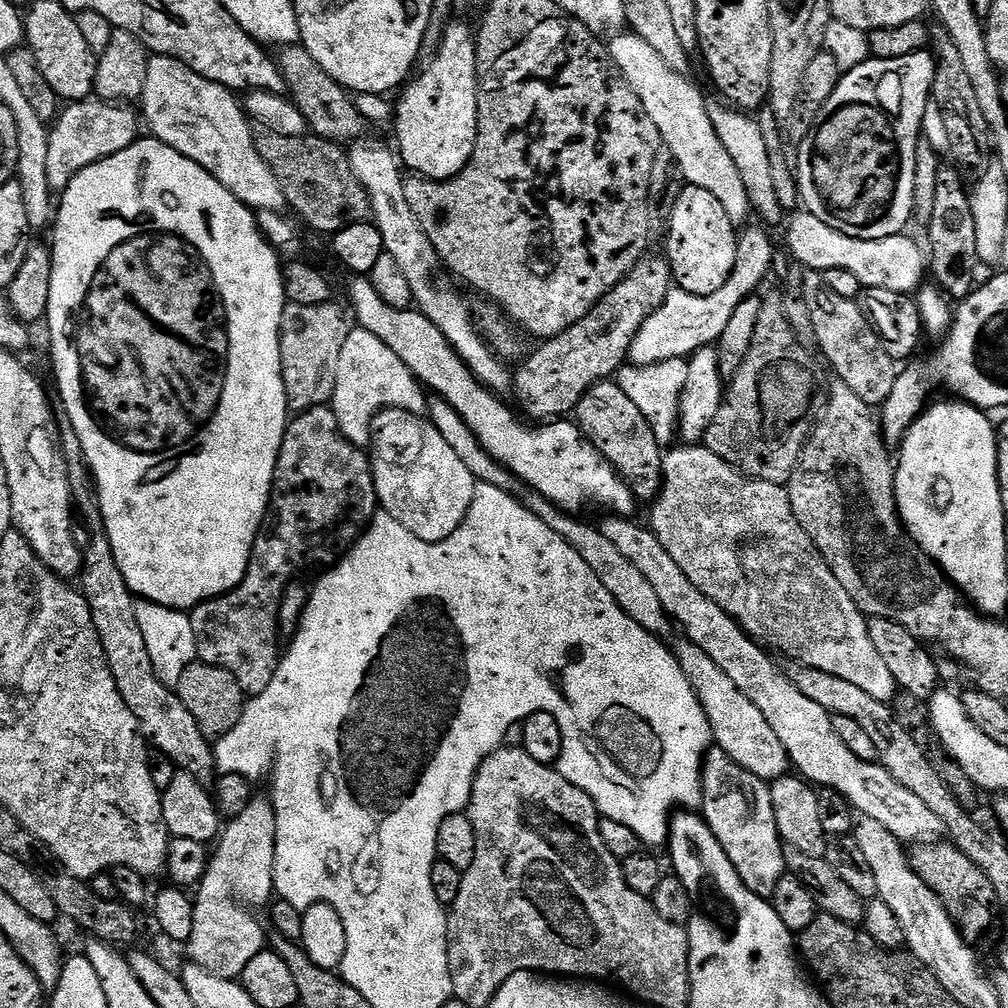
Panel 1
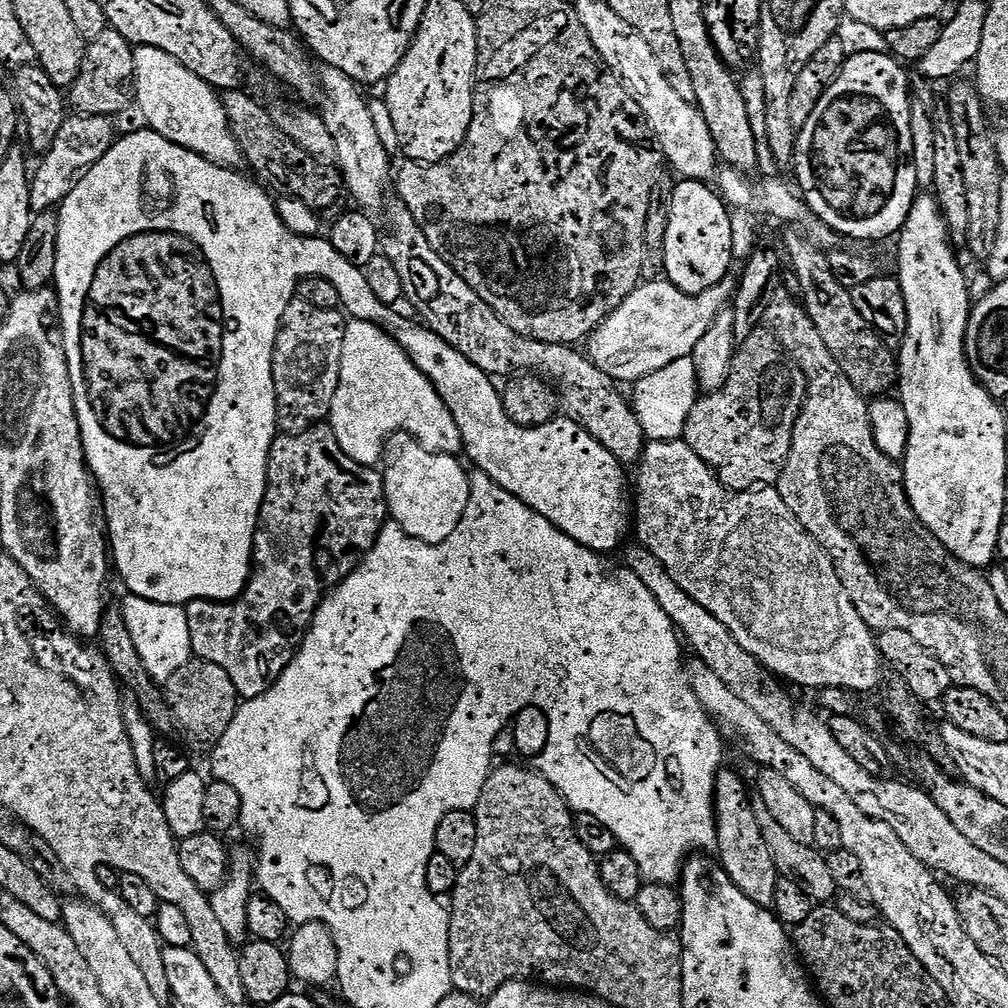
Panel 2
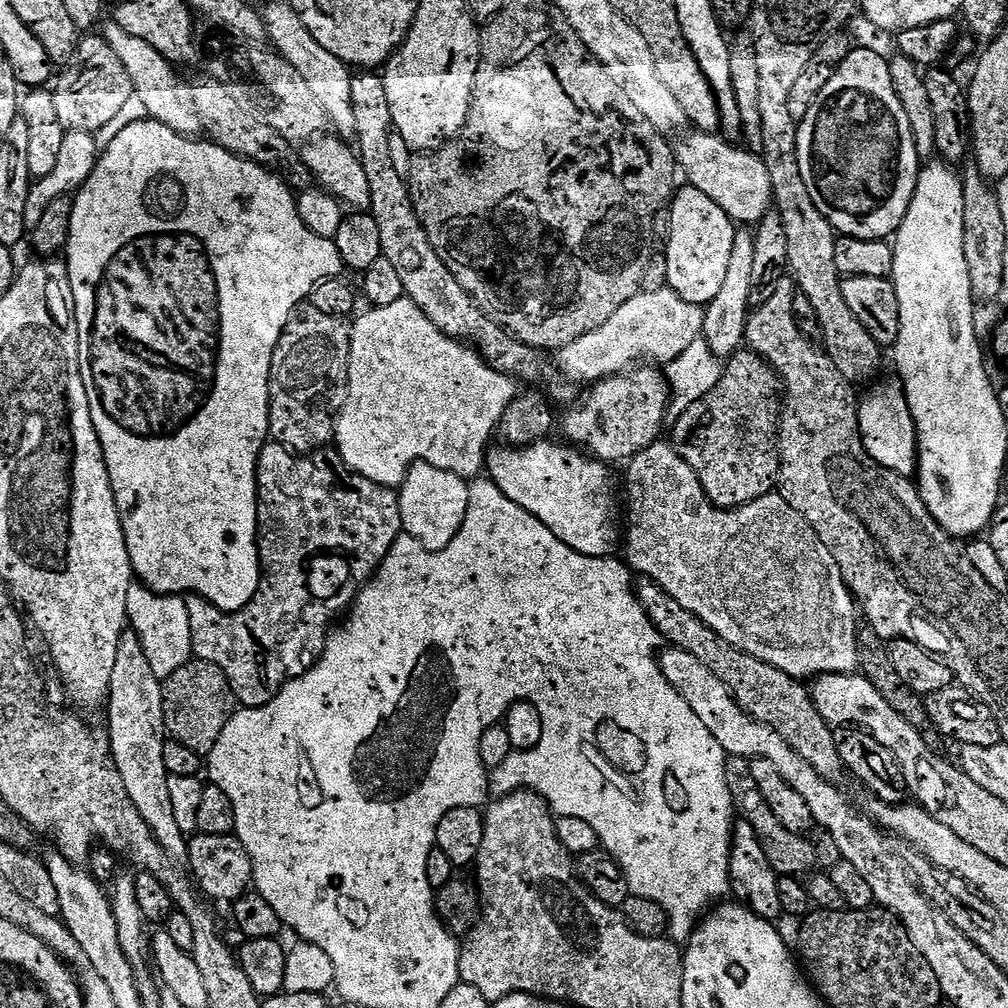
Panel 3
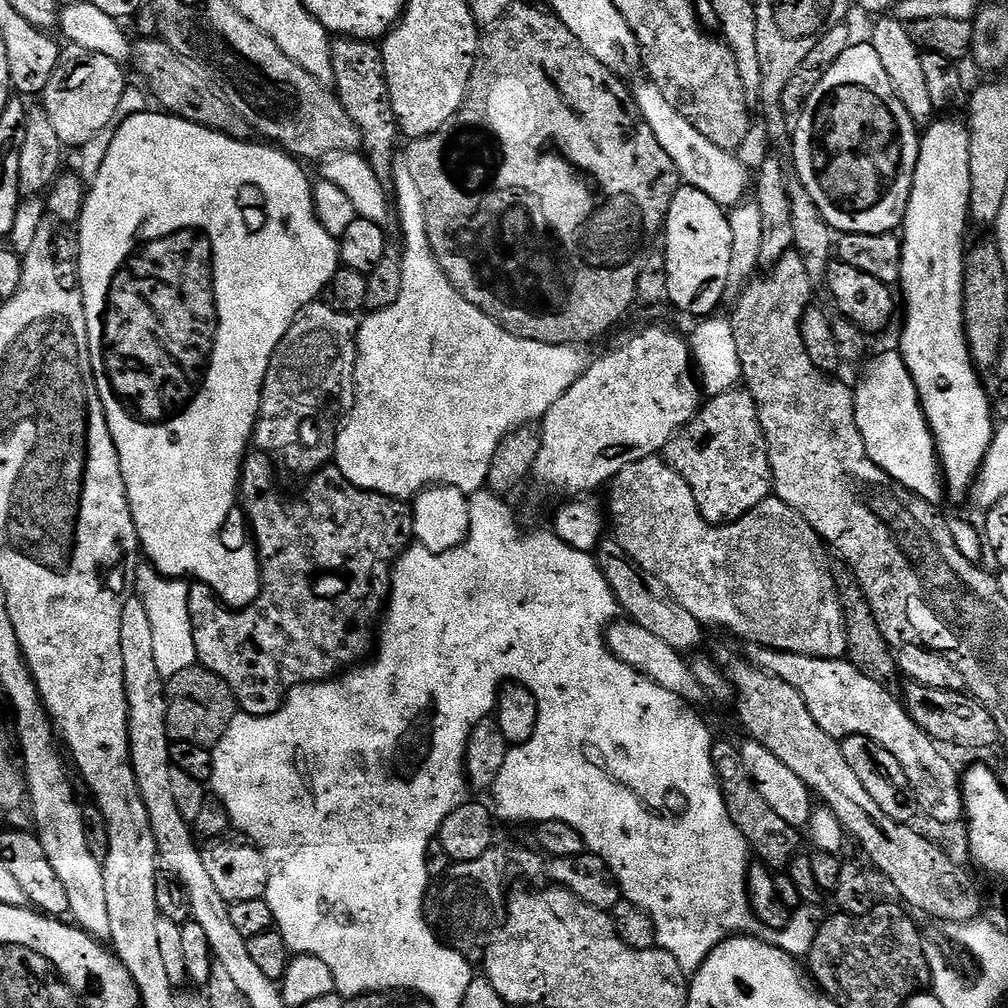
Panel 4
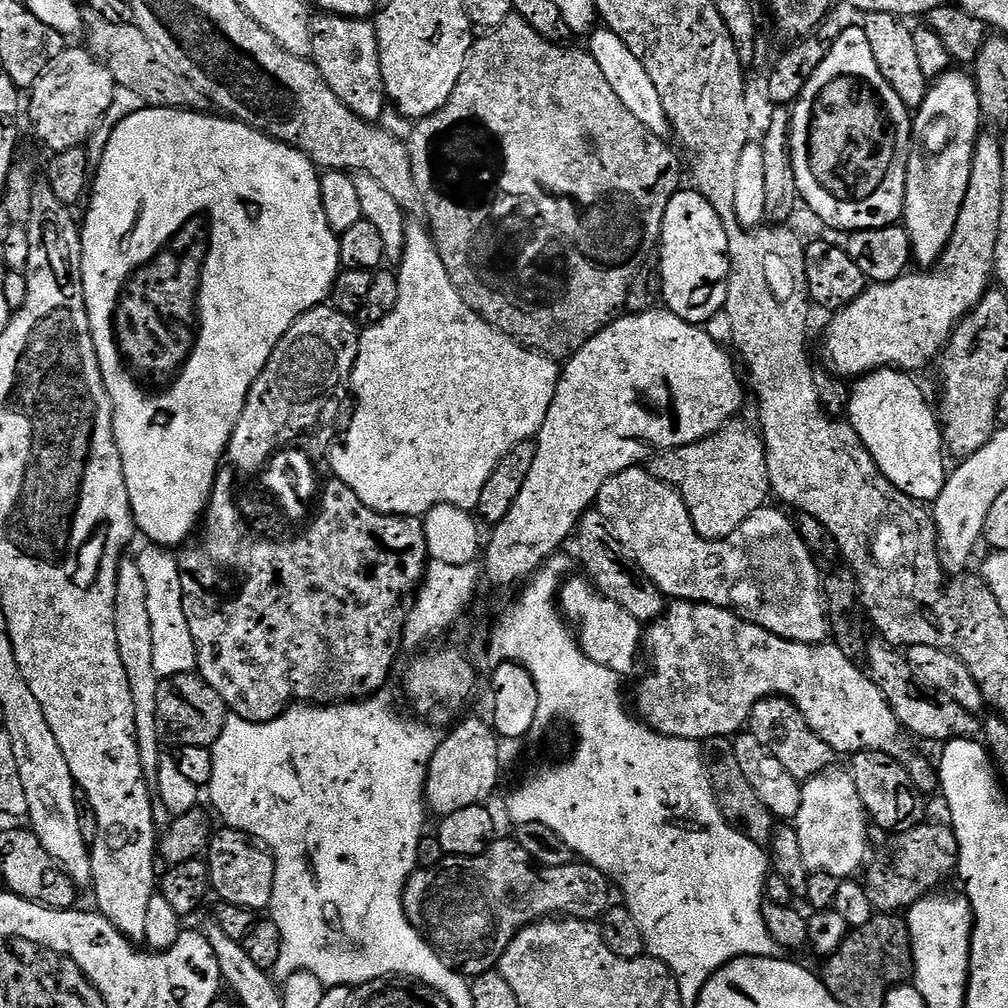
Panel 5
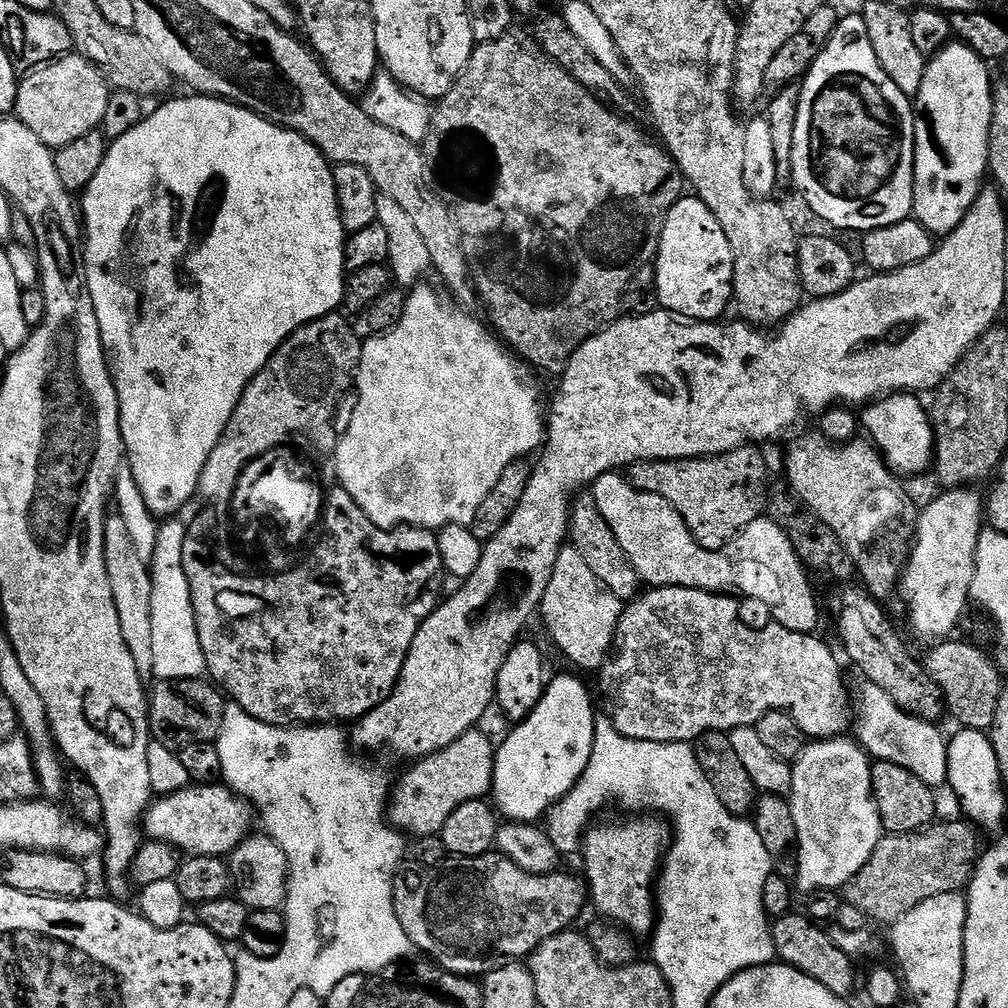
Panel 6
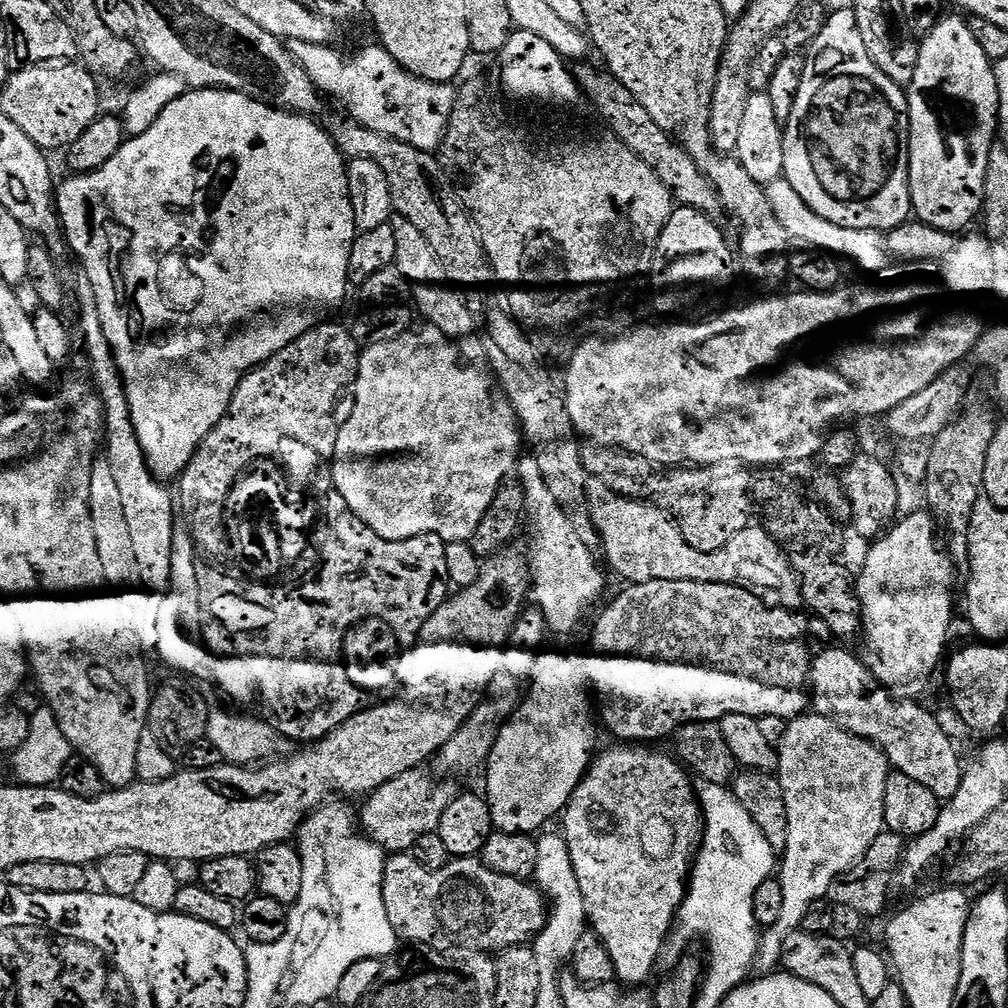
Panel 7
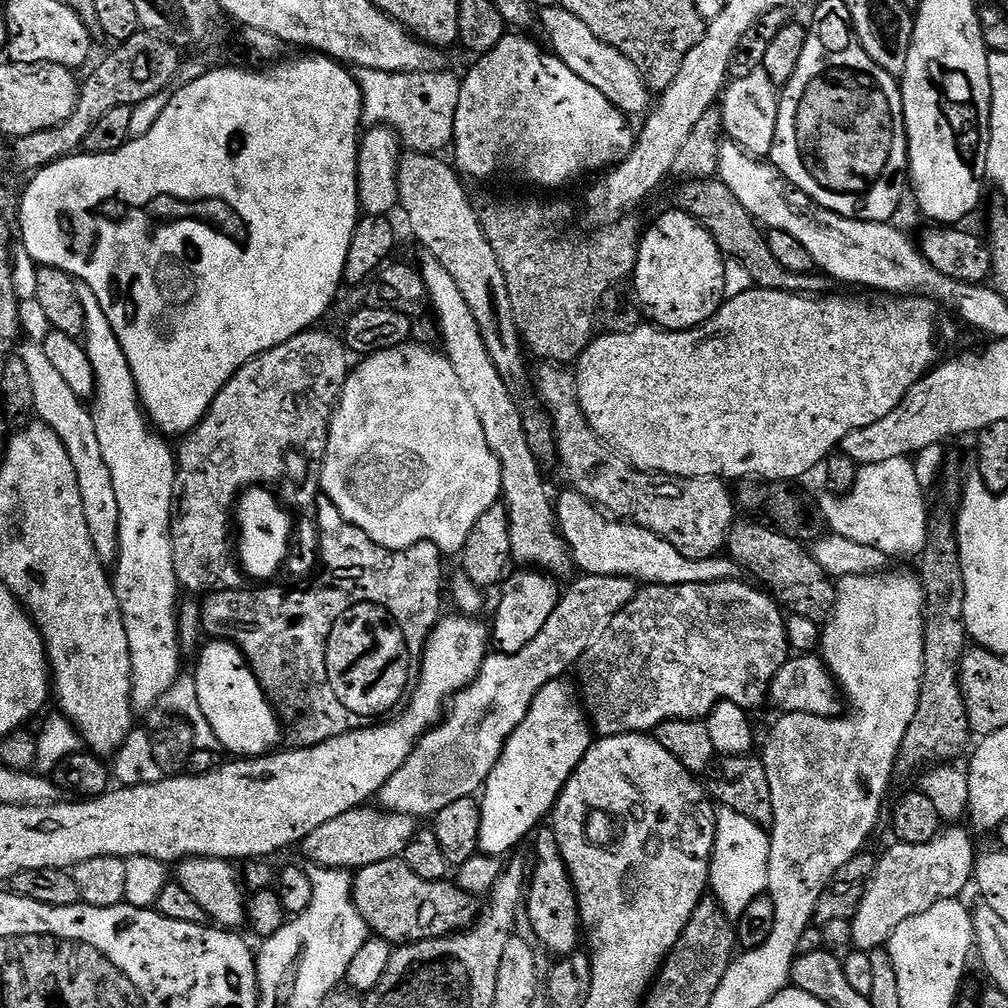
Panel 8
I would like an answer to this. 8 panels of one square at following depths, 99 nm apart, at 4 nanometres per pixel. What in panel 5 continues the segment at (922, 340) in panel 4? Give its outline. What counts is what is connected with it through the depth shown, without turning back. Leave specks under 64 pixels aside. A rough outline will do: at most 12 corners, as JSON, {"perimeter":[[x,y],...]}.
{"perimeter":[[964,70],[915,109],[902,227],[939,260],[954,234],[982,121]]}

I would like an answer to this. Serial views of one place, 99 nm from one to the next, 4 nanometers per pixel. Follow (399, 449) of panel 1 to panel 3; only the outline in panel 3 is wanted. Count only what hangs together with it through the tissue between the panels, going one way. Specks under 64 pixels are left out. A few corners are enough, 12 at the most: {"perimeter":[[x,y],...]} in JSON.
{"perimeter":[[413,464],[398,489],[403,531],[427,552],[450,546],[469,481]]}

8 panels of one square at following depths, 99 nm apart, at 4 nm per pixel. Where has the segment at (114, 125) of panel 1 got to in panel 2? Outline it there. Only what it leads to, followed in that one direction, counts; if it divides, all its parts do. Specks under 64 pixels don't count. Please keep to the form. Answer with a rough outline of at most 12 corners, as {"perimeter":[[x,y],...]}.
{"perimeter":[[72,114],[31,177],[33,213],[59,209],[118,139]]}

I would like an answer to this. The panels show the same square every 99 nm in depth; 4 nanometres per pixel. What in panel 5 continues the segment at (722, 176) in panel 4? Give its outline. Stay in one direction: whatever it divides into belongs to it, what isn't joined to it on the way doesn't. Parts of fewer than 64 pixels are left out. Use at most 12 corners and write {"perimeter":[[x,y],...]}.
{"perimeter":[[606,26],[587,51],[629,117],[669,135],[662,98],[646,66]]}

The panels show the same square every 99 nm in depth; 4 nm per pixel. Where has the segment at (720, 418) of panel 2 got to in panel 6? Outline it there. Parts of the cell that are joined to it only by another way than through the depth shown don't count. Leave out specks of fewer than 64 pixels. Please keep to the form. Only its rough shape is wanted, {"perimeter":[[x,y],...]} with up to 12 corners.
{"perimeter":[[745,446],[641,460],[626,475],[666,498],[706,550],[765,515],[768,464]]}

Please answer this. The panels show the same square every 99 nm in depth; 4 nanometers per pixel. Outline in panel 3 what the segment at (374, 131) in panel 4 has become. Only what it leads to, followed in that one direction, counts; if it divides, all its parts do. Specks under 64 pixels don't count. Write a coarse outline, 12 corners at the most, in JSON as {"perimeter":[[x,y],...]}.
{"perimeter":[[383,75],[350,82],[354,147],[405,297],[494,370],[571,405],[577,385],[442,262],[390,155]]}

